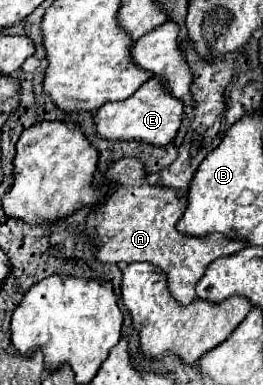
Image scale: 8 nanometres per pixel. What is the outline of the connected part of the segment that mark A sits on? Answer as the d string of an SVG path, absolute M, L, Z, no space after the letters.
M133 157L121 159L113 169L105 173L105 177L111 181L111 195L105 199L103 205L95 207L87 215L87 235L97 241L97 251L95 259L101 263L137 263L137 261L147 261L155 267L159 267L167 275L167 287L175 301L179 305L189 305L195 299L195 285L209 267L219 257L229 257L245 247L245 241L237 239L227 239L221 235L209 235L209 237L187 237L177 231L177 219L185 211L185 197L179 197L173 193L173 189L161 187L161 185L149 185L145 179L143 163Z

